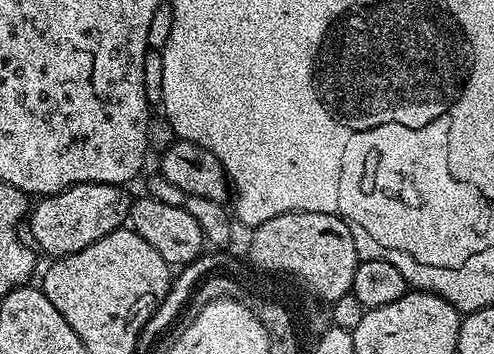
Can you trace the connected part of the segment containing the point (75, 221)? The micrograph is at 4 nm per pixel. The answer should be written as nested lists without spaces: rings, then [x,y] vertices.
[[[76,184],[55,196],[37,199],[26,220],[26,228],[28,224],[32,231],[31,243],[48,258],[59,258],[106,238],[106,234],[125,227],[133,197],[124,192],[127,191],[118,184]]]

